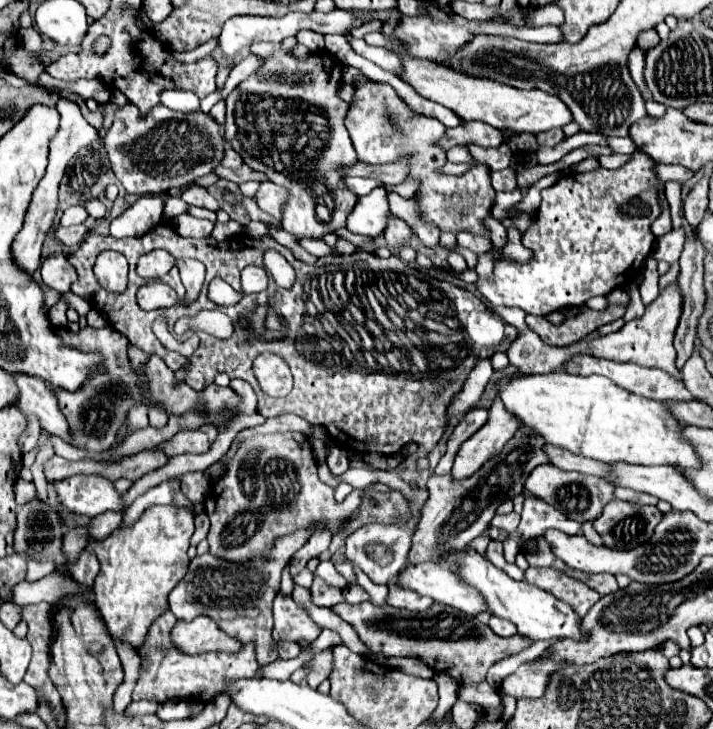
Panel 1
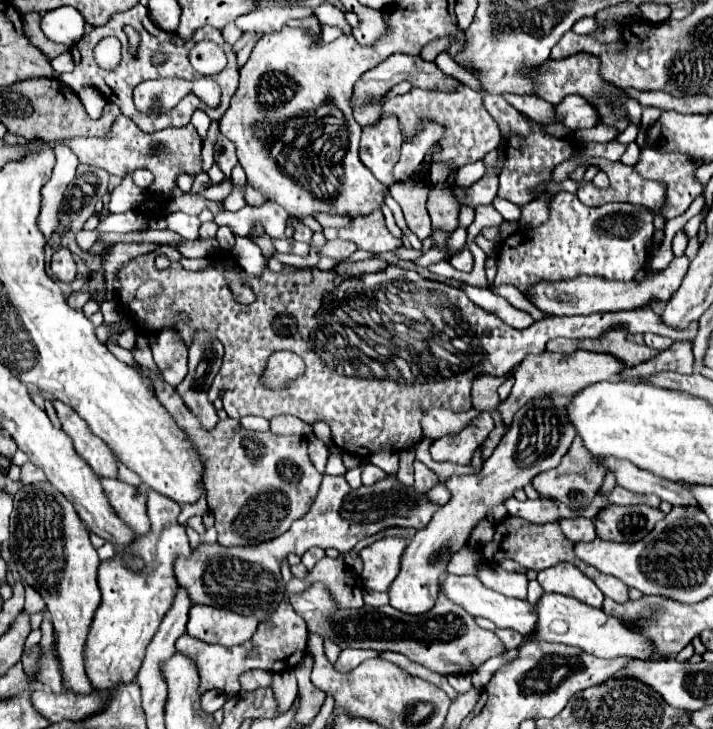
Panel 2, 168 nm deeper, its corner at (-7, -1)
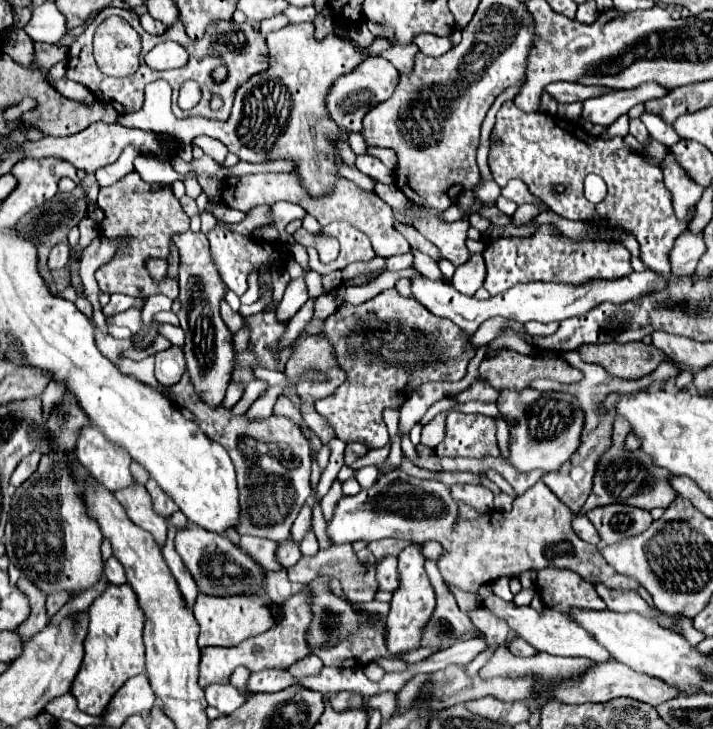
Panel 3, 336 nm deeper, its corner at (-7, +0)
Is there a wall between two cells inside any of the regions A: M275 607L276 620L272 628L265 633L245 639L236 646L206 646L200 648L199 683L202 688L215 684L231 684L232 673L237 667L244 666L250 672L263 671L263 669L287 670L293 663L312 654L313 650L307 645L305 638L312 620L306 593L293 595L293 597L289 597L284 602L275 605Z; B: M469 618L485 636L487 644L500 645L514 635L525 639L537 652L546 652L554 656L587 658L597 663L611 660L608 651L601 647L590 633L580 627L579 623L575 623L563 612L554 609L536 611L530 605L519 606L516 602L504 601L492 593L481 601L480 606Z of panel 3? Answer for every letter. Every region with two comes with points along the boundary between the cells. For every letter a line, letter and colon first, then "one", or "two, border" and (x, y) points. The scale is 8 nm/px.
A: one
B: two, border (480, 605), (500, 618), (512, 634)

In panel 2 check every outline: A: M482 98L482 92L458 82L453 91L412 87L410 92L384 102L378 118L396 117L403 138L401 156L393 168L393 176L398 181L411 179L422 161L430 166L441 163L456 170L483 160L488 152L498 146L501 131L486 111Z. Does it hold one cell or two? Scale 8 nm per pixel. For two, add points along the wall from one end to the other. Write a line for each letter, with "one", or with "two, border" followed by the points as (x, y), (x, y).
A: two, border (403, 141), (409, 140), (427, 121), (436, 122), (442, 131), (423, 160)

